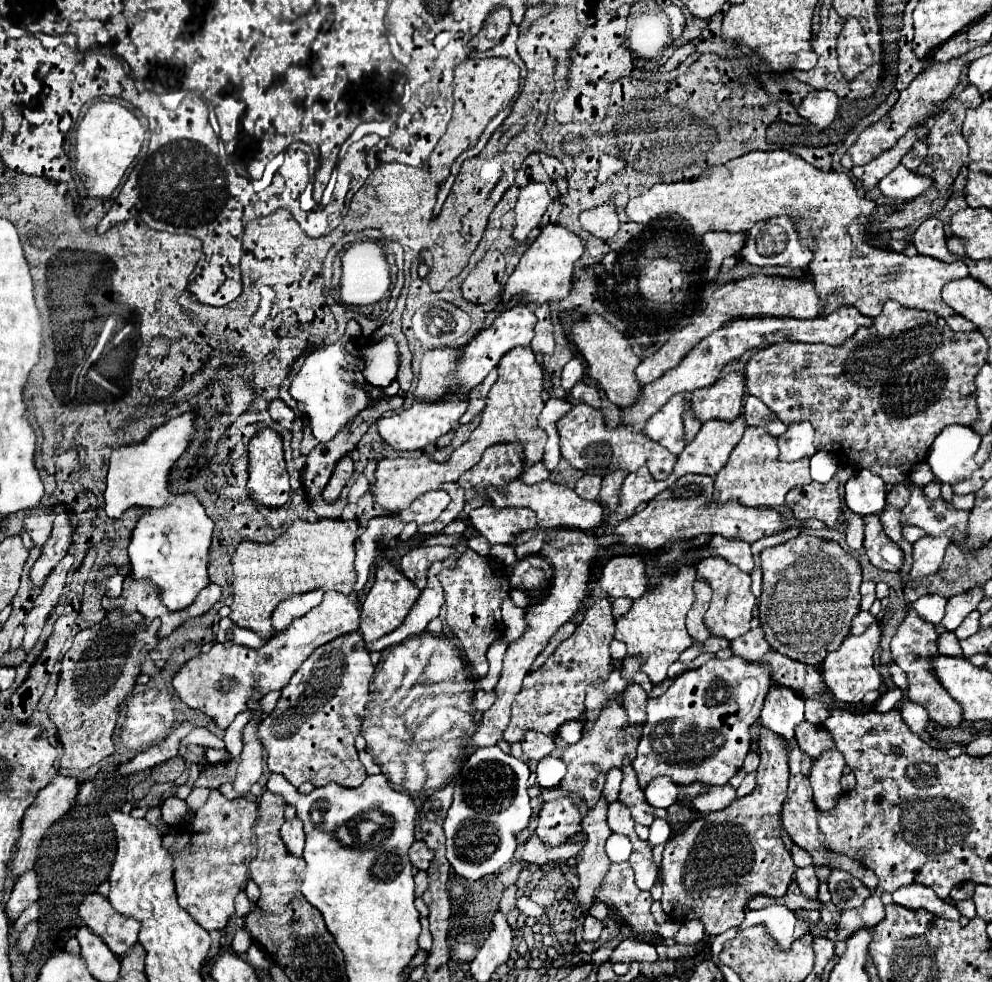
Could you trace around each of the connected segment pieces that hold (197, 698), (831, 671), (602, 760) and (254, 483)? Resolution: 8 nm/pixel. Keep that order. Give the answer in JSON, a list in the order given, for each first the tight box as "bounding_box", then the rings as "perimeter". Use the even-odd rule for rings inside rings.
[{"bounding_box":[173,591,361,729],"perimeter":[[[325,591],[323,603],[315,607],[315,611],[309,611],[309,615],[299,621],[295,619],[295,623],[291,623],[287,631],[271,637],[261,649],[223,647],[215,643],[205,653],[199,653],[197,657],[189,659],[175,675],[173,687],[183,703],[187,703],[191,709],[203,711],[215,721],[219,729],[227,729],[239,713],[247,711],[247,695],[251,695],[255,681],[259,685],[259,697],[269,691],[281,691],[289,683],[297,667],[301,667],[301,663],[317,647],[329,643],[329,639],[359,631],[359,615],[361,605],[355,593],[343,595],[337,591]]]},{"bounding_box":[821,623,881,703],"perimeter":[[[875,623],[867,627],[867,631],[859,637],[849,635],[839,651],[827,655],[827,659],[821,665],[821,675],[823,675],[823,683],[827,685],[827,689],[833,693],[837,701],[859,703],[865,697],[865,693],[881,689],[881,677],[873,667],[873,651],[877,649],[879,639],[881,639],[881,625]]]},{"bounding_box":[559,695,641,809],"perimeter":[[[613,695],[601,711],[599,719],[593,723],[593,727],[583,729],[581,741],[575,745],[569,745],[565,749],[565,753],[561,755],[561,759],[567,765],[567,775],[559,783],[559,789],[563,789],[565,793],[581,793],[583,799],[587,801],[587,807],[591,809],[597,803],[597,795],[601,795],[601,791],[603,791],[605,775],[609,773],[609,769],[613,769],[613,767],[621,769],[625,757],[629,761],[635,759],[639,737],[641,737],[641,727],[629,723],[619,695]]]},{"bounding_box":[247,429,289,507],"perimeter":[[[259,429],[253,439],[249,441],[249,483],[247,483],[247,491],[249,497],[261,505],[267,507],[281,507],[287,503],[289,499],[289,473],[285,467],[285,459],[283,459],[283,443],[281,443],[281,435],[271,429]]]}]

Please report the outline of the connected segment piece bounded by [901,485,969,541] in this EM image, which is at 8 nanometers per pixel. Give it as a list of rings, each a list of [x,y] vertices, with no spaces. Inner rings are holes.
[[[911,485],[909,491],[911,491],[911,499],[909,499],[907,507],[901,513],[901,523],[903,525],[915,523],[917,527],[923,527],[927,531],[927,535],[931,535],[931,537],[941,535],[943,531],[955,527],[957,529],[955,535],[953,535],[955,541],[965,535],[967,519],[969,519],[969,513],[967,511],[949,509],[943,499],[929,501],[923,495],[923,489],[921,487]]]

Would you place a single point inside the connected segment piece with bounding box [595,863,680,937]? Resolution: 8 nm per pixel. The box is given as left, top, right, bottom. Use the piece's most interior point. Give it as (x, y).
(618, 891)

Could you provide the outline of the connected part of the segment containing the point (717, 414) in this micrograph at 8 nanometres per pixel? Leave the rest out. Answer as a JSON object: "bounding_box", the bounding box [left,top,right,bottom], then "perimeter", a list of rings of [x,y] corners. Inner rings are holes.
{"bounding_box":[691,373,745,423],"perimeter":[[[729,373],[715,385],[693,391],[691,409],[701,423],[711,419],[731,423],[741,415],[743,395],[745,395],[745,379],[739,373]]]}

